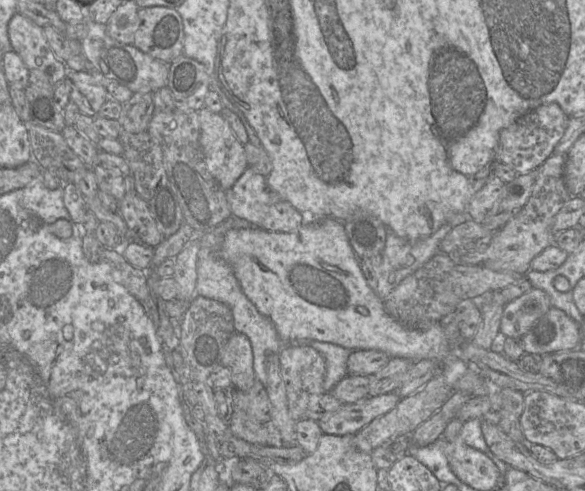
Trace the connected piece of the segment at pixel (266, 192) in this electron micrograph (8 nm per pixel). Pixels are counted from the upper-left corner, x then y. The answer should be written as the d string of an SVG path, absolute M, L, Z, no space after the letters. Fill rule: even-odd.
M247 167L240 178L226 190L226 198L231 210L231 215L248 221L252 226L272 232L291 232L299 228L306 217L283 200L278 194L269 190L266 177Z

